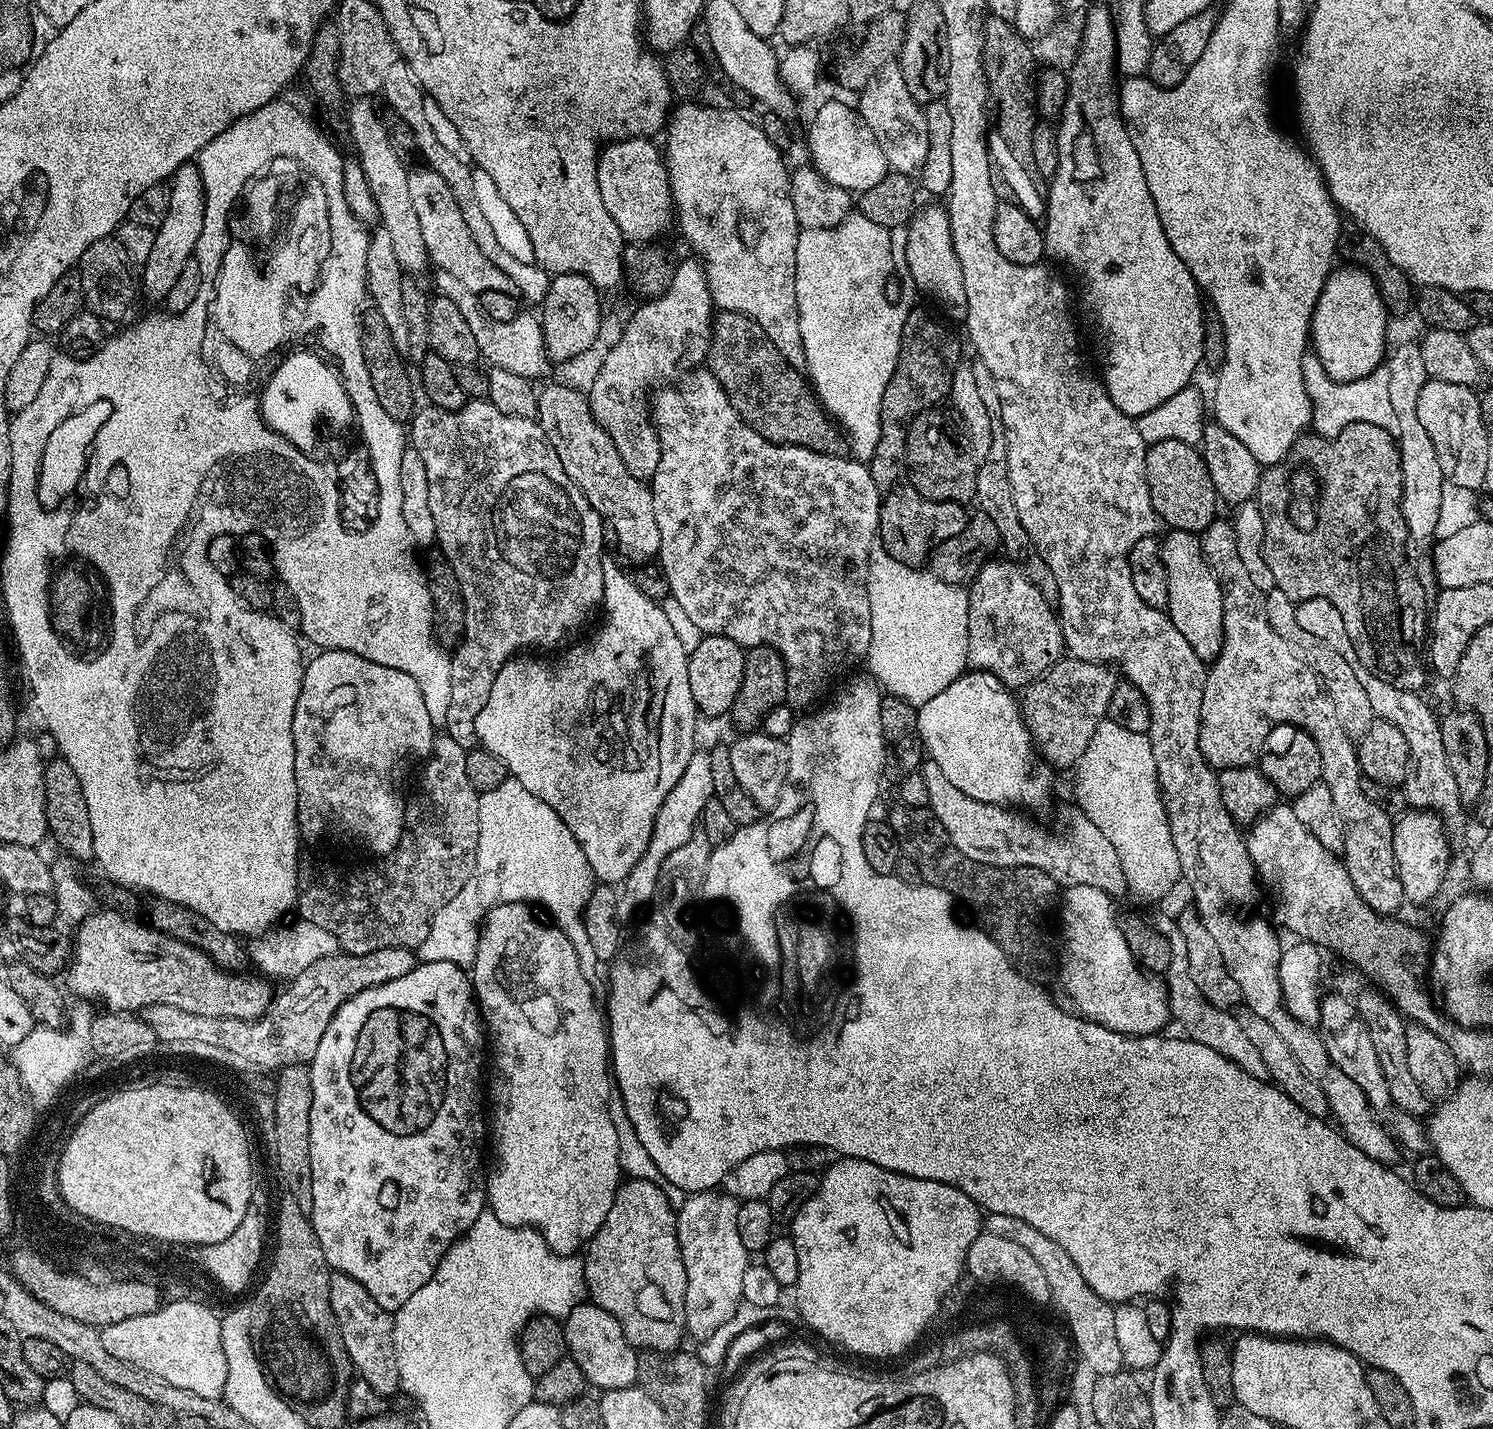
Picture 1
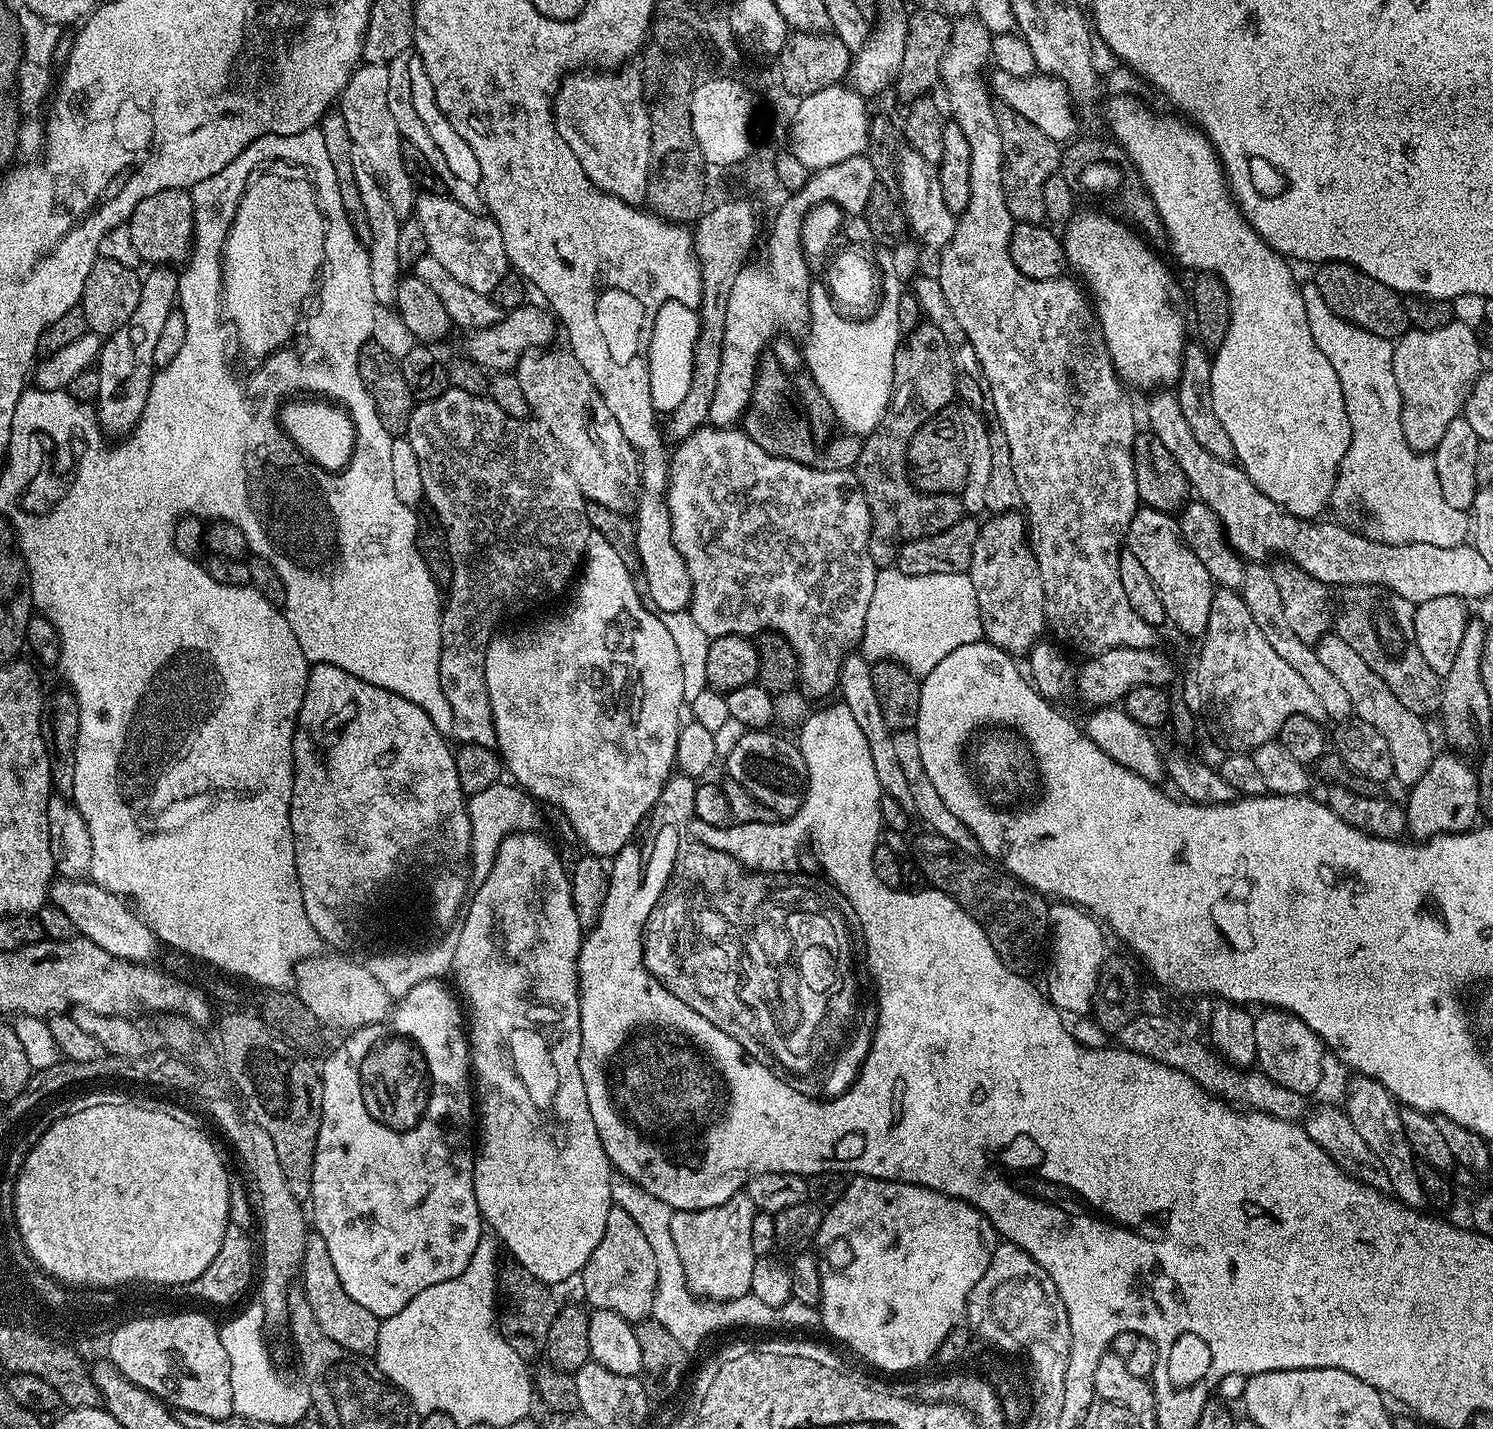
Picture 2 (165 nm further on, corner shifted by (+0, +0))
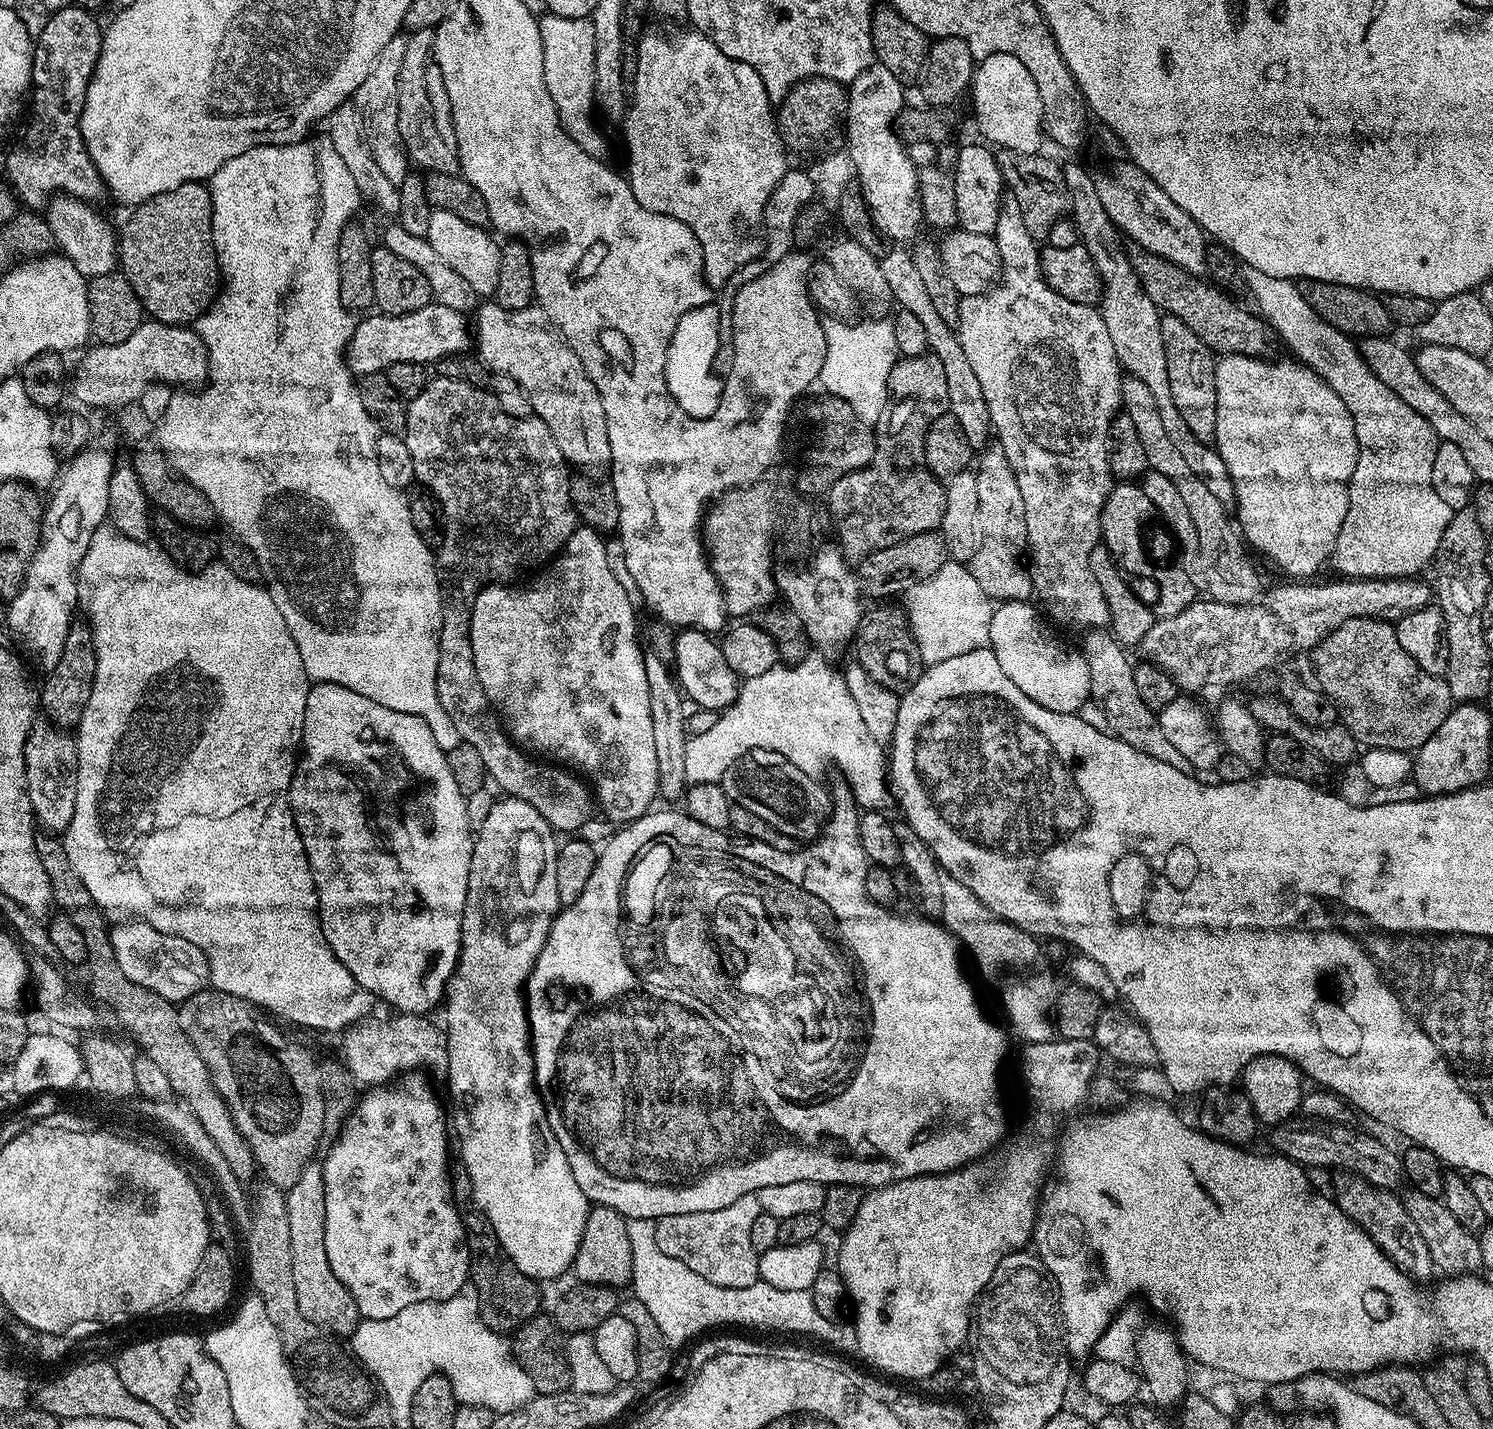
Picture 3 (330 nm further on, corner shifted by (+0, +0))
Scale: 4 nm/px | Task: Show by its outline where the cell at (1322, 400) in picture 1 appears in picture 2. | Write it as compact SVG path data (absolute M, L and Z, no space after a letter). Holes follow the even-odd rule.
M1314 282L1301 283L1300 293L1306 306L1306 322L1310 322L1310 334L1314 334L1318 350L1330 358L1330 366L1334 366L1334 374L1338 374L1338 382L1342 382L1342 394L1352 431L1350 446L1342 458L1336 485L1332 488L1331 515L1339 523L1347 524L1353 530L1362 529L1365 536L1380 540L1383 544L1429 544L1453 548L1465 543L1470 536L1469 513L1454 510L1454 506L1446 502L1438 482L1435 459L1413 450L1402 434L1402 398L1398 382L1394 382L1393 341L1370 334L1370 330L1362 330L1357 324L1351 324L1349 320L1334 314L1334 310L1326 306Z

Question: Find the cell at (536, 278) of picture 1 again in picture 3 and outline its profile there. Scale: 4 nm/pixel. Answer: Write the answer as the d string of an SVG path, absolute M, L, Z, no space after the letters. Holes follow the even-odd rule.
M418 28L407 33L408 41L406 42L406 54L402 57L402 70L398 70L398 78L396 81L398 82L398 132L402 134L402 146L406 150L406 154L408 155L409 161L413 165L416 164L432 164L428 165L431 166L433 169L436 170L444 170L447 169L449 166L455 165L457 163L456 154L453 148L453 145L450 143L449 137L445 135L443 136L440 133L440 124L436 121L436 108L432 105L432 96L428 93L428 68L430 72L430 61L432 60L432 47L434 46L434 38L436 37L435 31L430 28Z

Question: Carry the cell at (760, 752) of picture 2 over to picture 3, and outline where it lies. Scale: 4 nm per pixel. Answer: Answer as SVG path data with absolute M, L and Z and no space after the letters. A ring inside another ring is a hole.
M761 748L750 750L734 761L722 781L732 803L746 806L746 810L758 814L758 818L770 822L774 830L782 830L789 841L804 840L800 842L815 840L830 815L830 792L820 782L815 776L802 774L802 770L798 770L794 762L782 758L782 754Z

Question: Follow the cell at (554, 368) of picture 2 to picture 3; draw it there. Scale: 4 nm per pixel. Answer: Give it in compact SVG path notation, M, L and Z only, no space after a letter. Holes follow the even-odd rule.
M495 302L481 303L474 312L474 348L478 359L493 373L501 372L514 378L514 382L526 390L526 398L530 398L533 413L546 422L550 434L554 434L554 442L558 442L558 450L562 450L564 459L573 469L596 474L599 468L607 469L611 465L610 434L606 426L606 410L602 410L602 398L590 374L586 374L586 366L582 366L578 354L574 354L568 341L545 316L543 308L533 306L522 310L506 310Z

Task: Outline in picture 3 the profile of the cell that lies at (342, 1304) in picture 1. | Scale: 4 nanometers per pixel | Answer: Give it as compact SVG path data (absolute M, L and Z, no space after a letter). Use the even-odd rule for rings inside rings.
M313 1162L302 1170L302 1178L287 1189L284 1197L290 1218L290 1262L294 1266L294 1291L298 1294L298 1310L306 1314L313 1329L337 1338L351 1337L361 1322L361 1314L350 1290L338 1282L326 1258L326 1190L324 1169Z

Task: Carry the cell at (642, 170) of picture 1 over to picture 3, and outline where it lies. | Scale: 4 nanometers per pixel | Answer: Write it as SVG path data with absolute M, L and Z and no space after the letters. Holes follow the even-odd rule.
M551 14L541 15L539 21L540 33L542 34L542 66L544 67L544 77L546 78L546 90L550 90L550 98L554 98L554 106L558 110L560 124L566 130L566 134L570 134L570 138L574 142L578 142L578 146L582 146L582 150L586 150L586 154L590 154L599 160L604 160L605 157L607 157L608 144L604 141L603 134L596 129L597 117L594 115L597 111L597 106L596 95L594 94L594 26L592 25L592 21L588 18L562 18L561 16L554 16Z

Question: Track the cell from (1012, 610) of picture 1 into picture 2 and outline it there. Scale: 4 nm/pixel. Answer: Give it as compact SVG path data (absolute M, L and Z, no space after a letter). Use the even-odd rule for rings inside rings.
M1019 511L992 514L981 523L974 558L966 573L974 582L982 618L983 639L1009 654L1027 654L1046 632L1044 591L1036 555L1029 547L1026 520Z

